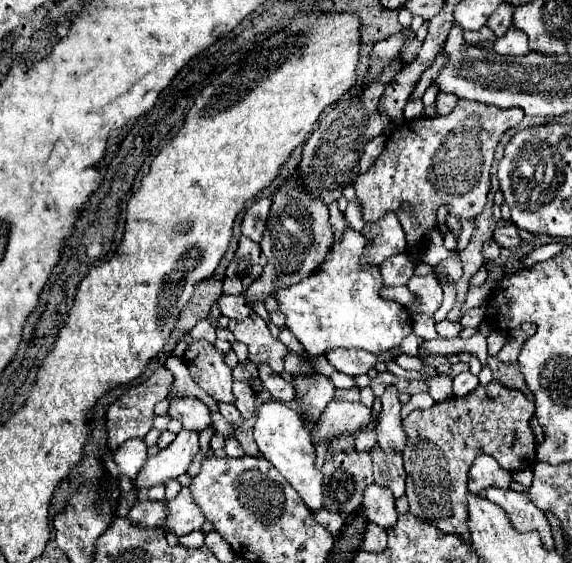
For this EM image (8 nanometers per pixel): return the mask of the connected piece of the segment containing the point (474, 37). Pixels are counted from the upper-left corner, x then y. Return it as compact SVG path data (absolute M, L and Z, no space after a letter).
M486 25L478 31L464 31L463 37L467 43L472 43L472 45L480 45L485 41L493 43L496 40L496 36Z

